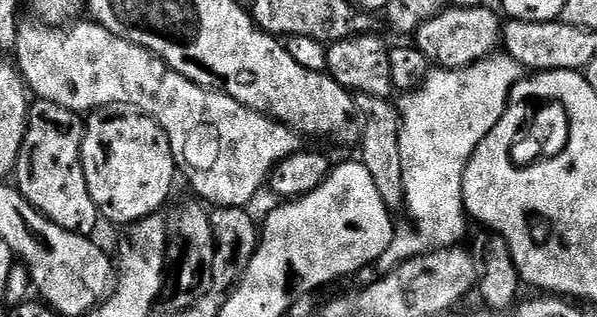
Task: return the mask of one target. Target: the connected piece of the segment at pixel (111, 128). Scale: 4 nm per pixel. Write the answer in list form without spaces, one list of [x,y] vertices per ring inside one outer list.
[[[113,108],[88,115],[81,163],[98,215],[122,228],[154,217],[173,190],[173,177],[179,174],[171,144],[156,120],[140,112],[118,112]]]

